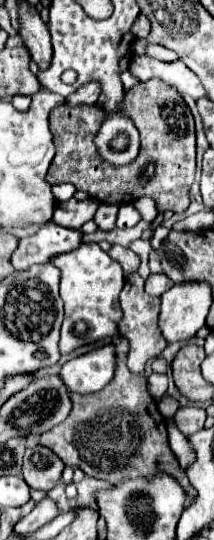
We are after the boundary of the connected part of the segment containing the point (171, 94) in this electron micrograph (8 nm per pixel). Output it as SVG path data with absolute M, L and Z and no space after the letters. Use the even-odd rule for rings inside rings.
M156 78L146 80L128 90L124 98L124 110L140 130L142 148L136 162L116 168L108 166L96 154L96 148L92 144L105 116L100 106L70 108L62 104L54 108L50 114L50 132L54 136L56 156L48 168L46 182L48 184L72 182L76 190L84 190L96 202L106 204L124 204L134 202L138 196L150 196L156 200L156 208L160 214L166 210L182 214L190 204L188 190L194 182L194 170L196 170L196 136L190 108L174 88ZM120 194L130 194L136 198L124 198L124 196L120 198Z

